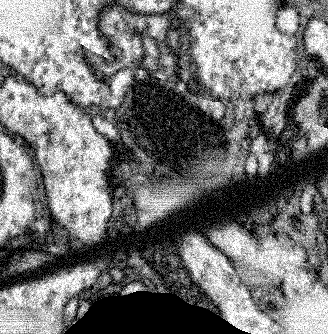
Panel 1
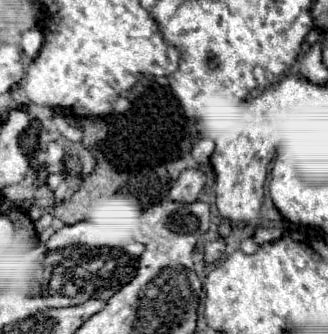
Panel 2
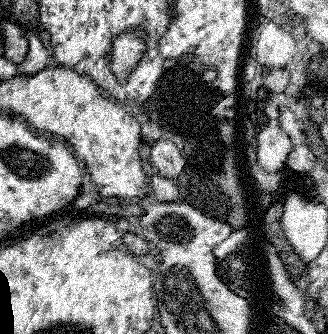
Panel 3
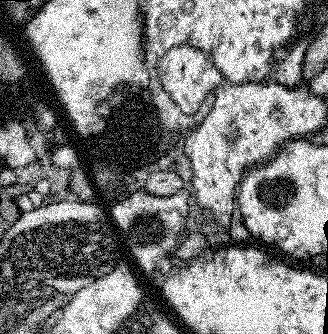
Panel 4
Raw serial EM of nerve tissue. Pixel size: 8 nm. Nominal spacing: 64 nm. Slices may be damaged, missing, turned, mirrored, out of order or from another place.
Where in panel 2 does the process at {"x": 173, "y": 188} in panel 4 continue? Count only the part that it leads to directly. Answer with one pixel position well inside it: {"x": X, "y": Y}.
{"x": 186, "y": 189}

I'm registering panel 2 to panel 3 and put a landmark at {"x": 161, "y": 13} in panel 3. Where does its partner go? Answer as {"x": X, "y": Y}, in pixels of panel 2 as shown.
{"x": 165, "y": 28}

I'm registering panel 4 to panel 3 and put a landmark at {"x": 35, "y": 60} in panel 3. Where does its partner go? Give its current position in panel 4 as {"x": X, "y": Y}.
{"x": 288, "y": 79}

